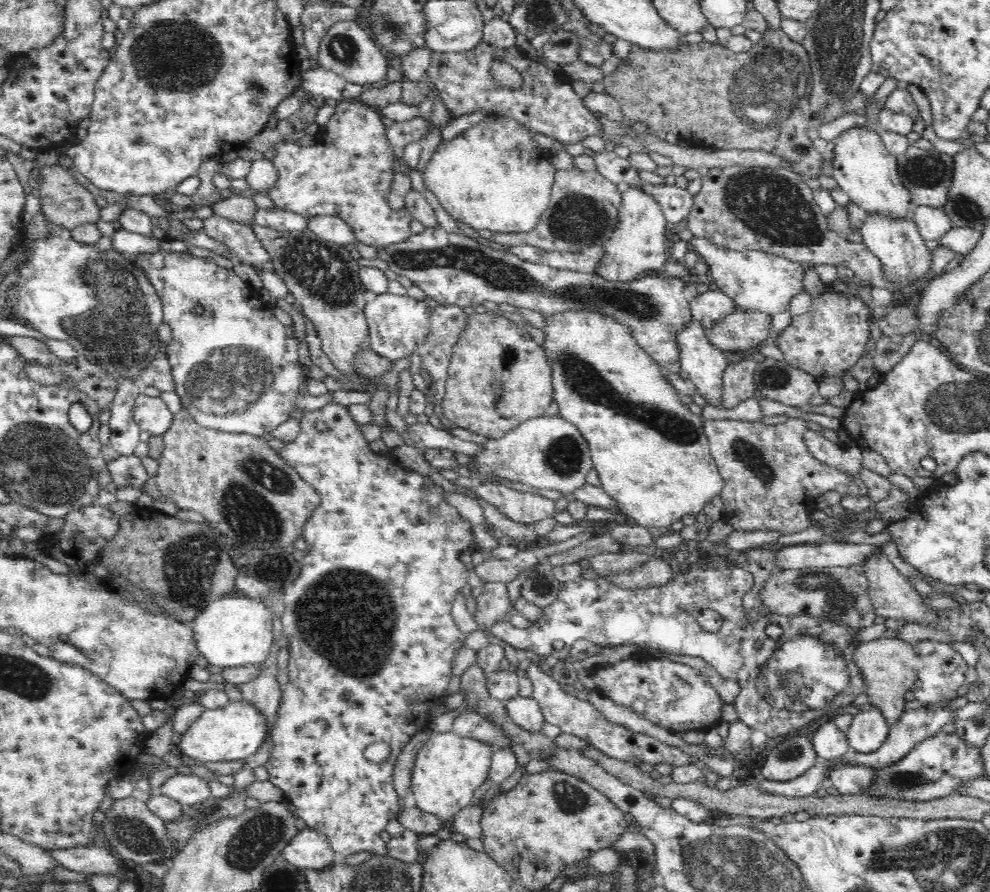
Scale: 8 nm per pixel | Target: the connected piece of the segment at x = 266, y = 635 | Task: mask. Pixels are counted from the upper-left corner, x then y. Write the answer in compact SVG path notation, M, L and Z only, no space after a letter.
M224 595L207 603L195 620L191 629L197 644L197 650L212 665L220 668L245 667L261 664L266 660L274 638L272 637L272 613L261 599L236 598Z

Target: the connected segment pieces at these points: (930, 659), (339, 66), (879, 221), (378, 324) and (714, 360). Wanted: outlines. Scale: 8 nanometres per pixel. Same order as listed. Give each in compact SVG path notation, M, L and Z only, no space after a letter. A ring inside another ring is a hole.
M921 642L913 645L916 656L923 665L919 669L916 680L911 690L914 691L915 698L922 704L924 708L949 708L950 702L956 698L957 690L965 684L965 672L967 664L962 656L950 646L950 644L940 642ZM946 701L946 706L942 706L942 702Z
M346 20L331 25L317 49L317 66L336 72L347 82L369 87L386 77L388 57L373 41L369 31L355 21Z
M870 213L860 228L859 237L868 249L882 260L887 278L890 281L898 281L901 289L924 278L931 269L932 254L924 244L924 239L913 218Z
M388 292L371 296L363 309L368 324L368 346L392 362L411 356L430 335L432 310L423 301L408 296L392 296Z
M693 318L684 324L684 330L680 330L676 334L676 345L678 345L679 350L681 370L689 374L689 379L698 387L698 391L708 404L715 407L721 405L723 374L728 364L724 352L714 349L714 346L708 341L706 329Z

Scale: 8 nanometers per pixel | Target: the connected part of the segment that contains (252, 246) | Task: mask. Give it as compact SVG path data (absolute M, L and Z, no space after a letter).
M212 215L202 219L202 230L206 236L222 244L236 264L249 264L251 267L262 266L271 261L270 254L261 245L250 223L240 223Z

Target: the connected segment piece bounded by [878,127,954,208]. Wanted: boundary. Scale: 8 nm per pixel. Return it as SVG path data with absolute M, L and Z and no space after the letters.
M884 127L878 129L882 141L891 153L897 156L897 167L903 187L910 193L910 202L914 206L930 206L932 208L943 208L948 200L948 187L952 180L954 168L953 156L942 153L936 149L916 150L906 135L898 134L896 131L886 130Z

